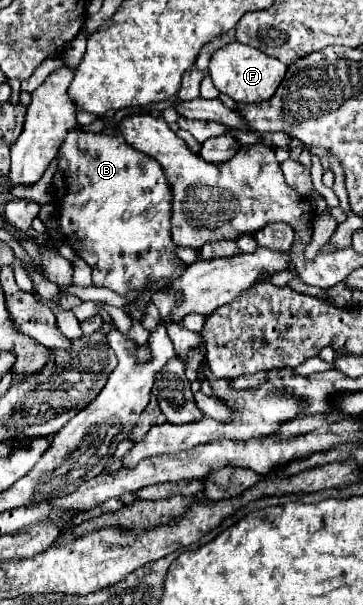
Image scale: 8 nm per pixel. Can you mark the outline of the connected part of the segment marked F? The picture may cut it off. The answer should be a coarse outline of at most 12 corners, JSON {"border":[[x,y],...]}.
{"border":[[234,42],[214,52],[214,86],[238,104],[274,96],[286,66]]}

